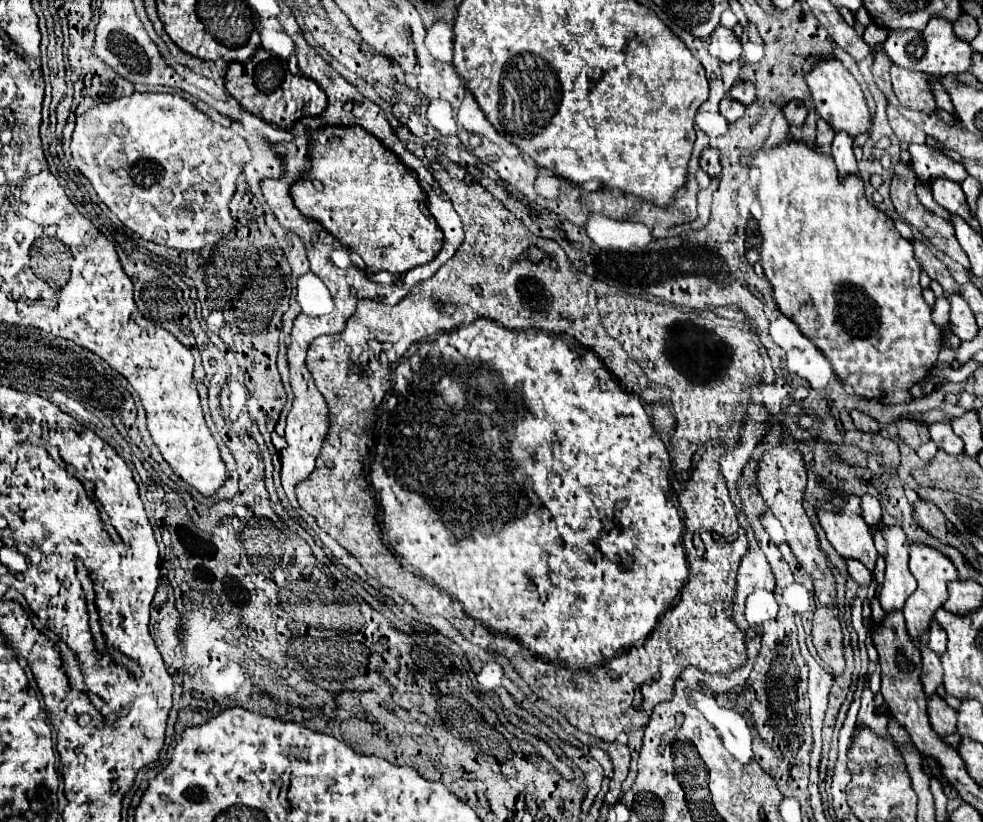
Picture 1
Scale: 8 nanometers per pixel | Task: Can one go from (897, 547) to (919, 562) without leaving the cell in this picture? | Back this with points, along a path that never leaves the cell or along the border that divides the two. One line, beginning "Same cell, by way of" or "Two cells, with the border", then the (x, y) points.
Two cells, with the border (902, 609), (906, 600), (917, 588), (917, 580), (912, 576), (909, 569), (909, 549), (911, 545)

